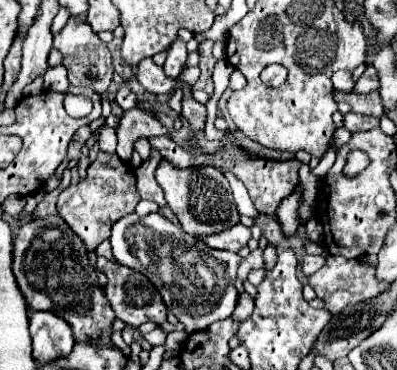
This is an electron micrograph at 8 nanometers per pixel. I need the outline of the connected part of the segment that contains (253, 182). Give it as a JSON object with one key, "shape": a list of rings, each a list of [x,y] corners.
{"shape":[[[233,142],[225,144],[223,148],[211,152],[211,154],[205,154],[205,156],[195,156],[195,166],[199,164],[213,164],[217,170],[221,172],[233,172],[243,184],[245,188],[249,190],[249,196],[255,204],[255,208],[261,212],[261,214],[267,214],[267,216],[273,216],[279,202],[289,196],[293,192],[293,188],[299,184],[299,176],[297,176],[297,170],[301,166],[299,160],[291,158],[291,160],[271,160],[271,158],[263,158],[263,156],[257,156]]]}

